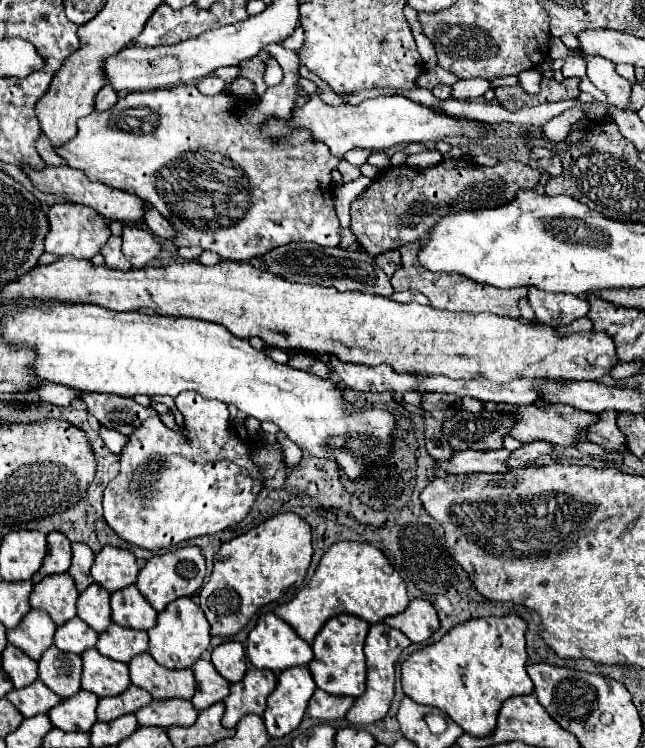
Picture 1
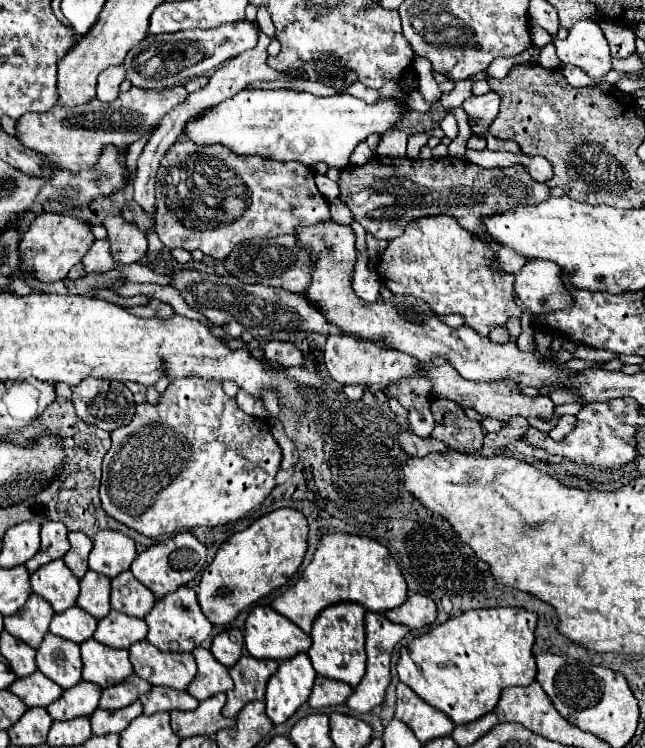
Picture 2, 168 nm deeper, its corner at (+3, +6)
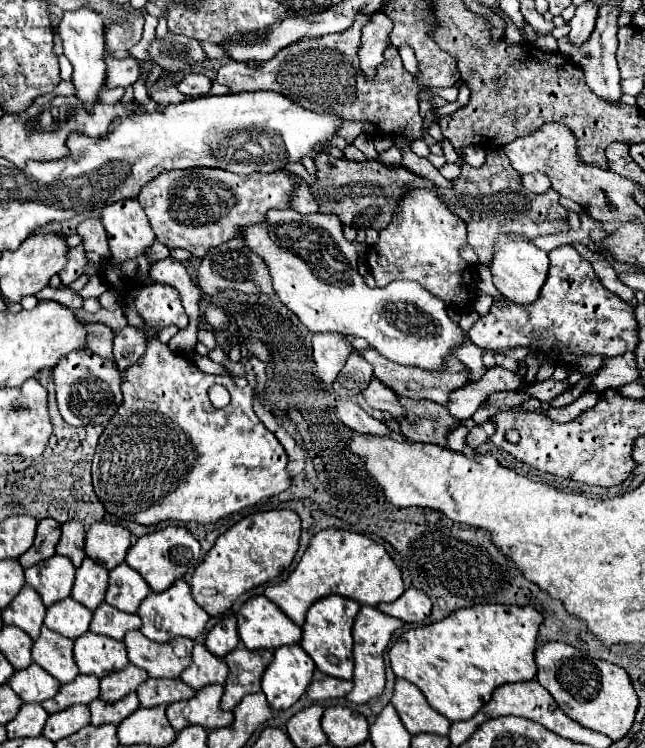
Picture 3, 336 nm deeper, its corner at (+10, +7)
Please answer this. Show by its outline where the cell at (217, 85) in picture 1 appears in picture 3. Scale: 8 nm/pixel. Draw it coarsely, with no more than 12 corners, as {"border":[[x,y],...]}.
{"border":[[202,72],[176,84],[188,98],[208,94],[212,80]]}

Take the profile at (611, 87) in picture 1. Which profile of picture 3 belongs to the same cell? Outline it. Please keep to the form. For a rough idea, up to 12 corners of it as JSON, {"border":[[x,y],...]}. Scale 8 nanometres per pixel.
{"border":[[594,2],[578,6],[568,40],[582,46],[590,38],[598,16]]}

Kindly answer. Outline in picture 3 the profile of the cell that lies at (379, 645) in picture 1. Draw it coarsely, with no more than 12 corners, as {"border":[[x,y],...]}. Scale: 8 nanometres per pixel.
{"border":[[362,606],[352,628],[352,704],[384,690],[384,650],[402,620]]}

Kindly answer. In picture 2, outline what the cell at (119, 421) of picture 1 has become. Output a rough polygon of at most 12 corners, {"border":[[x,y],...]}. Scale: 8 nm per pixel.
{"border":[[87,377],[71,403],[87,425],[115,431],[135,415],[133,393]]}

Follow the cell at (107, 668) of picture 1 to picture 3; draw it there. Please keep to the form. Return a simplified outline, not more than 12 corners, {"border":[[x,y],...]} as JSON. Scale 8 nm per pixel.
{"border":[[86,632],[76,638],[80,674],[98,678],[130,664],[124,642]]}

